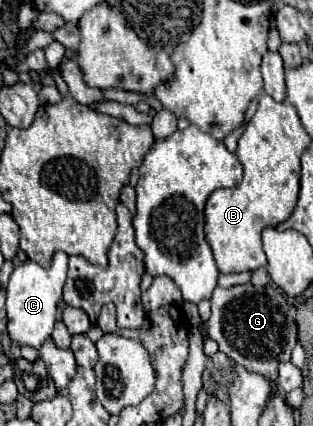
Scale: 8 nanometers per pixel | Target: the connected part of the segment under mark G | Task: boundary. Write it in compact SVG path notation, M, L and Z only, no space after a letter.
M251 283L229 289L217 287L211 297L211 317L201 325L205 327L207 337L219 345L221 353L229 355L235 363L241 363L247 371L269 379L271 385L277 383L279 363L289 361L293 347L297 345L293 305L275 283L269 283L261 291L253 291Z

